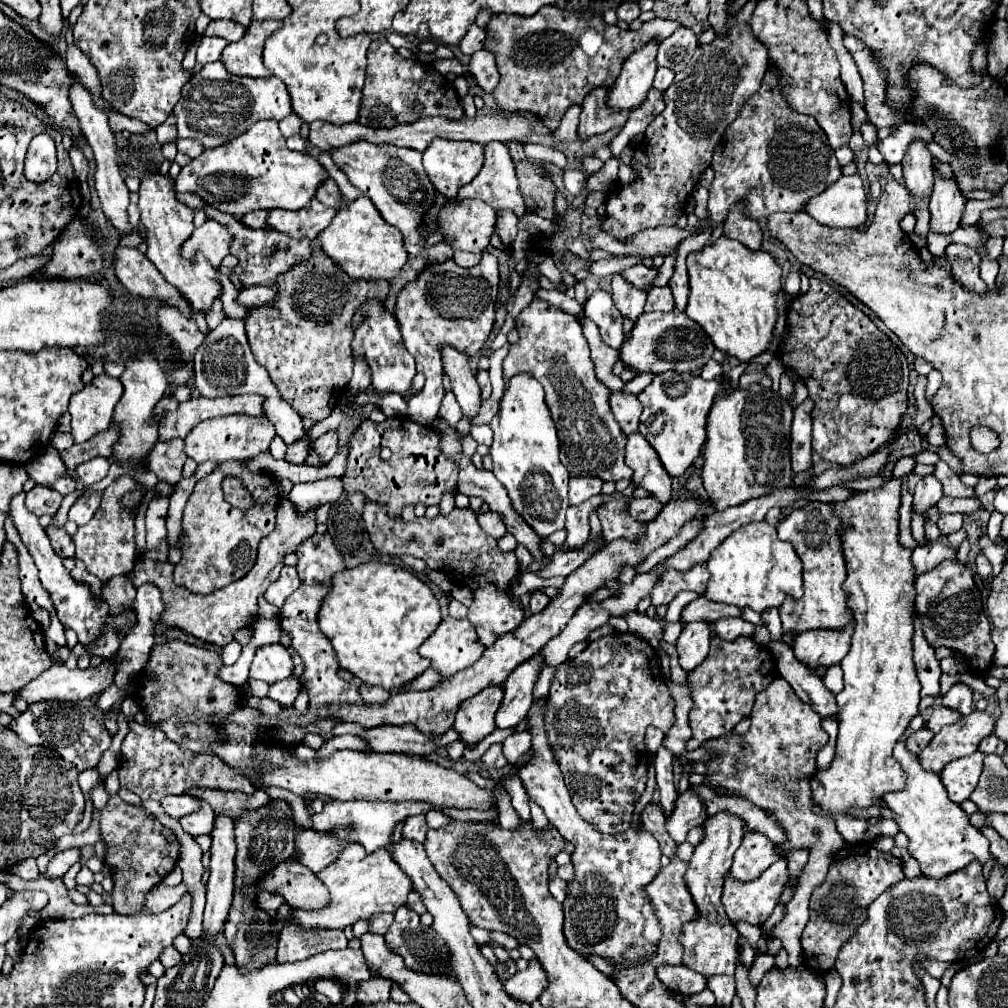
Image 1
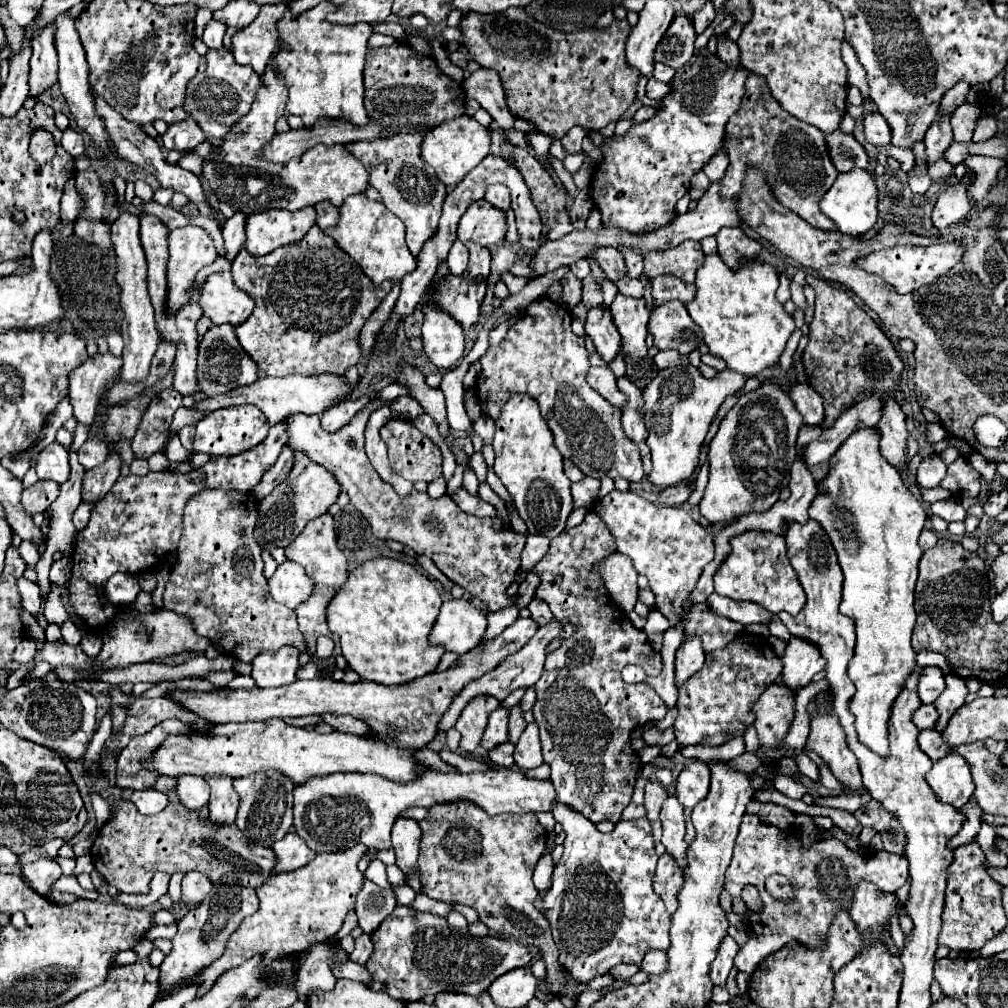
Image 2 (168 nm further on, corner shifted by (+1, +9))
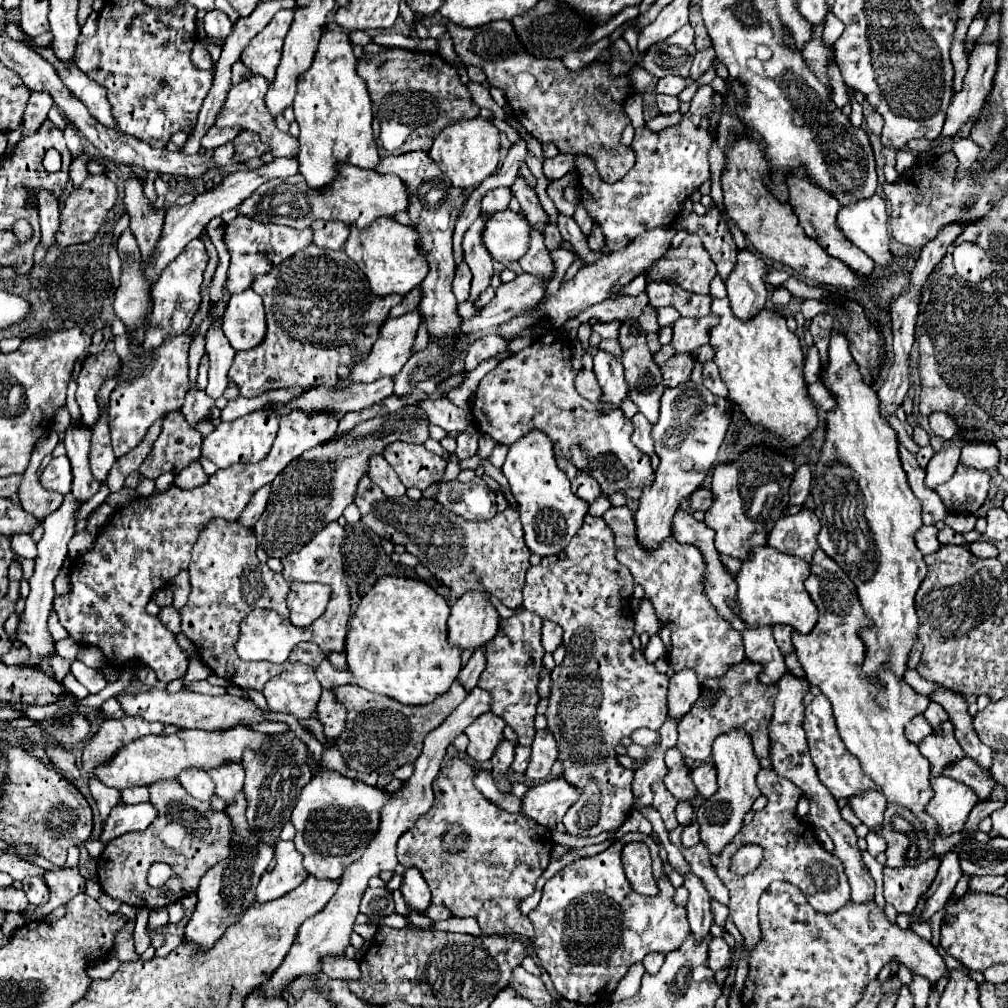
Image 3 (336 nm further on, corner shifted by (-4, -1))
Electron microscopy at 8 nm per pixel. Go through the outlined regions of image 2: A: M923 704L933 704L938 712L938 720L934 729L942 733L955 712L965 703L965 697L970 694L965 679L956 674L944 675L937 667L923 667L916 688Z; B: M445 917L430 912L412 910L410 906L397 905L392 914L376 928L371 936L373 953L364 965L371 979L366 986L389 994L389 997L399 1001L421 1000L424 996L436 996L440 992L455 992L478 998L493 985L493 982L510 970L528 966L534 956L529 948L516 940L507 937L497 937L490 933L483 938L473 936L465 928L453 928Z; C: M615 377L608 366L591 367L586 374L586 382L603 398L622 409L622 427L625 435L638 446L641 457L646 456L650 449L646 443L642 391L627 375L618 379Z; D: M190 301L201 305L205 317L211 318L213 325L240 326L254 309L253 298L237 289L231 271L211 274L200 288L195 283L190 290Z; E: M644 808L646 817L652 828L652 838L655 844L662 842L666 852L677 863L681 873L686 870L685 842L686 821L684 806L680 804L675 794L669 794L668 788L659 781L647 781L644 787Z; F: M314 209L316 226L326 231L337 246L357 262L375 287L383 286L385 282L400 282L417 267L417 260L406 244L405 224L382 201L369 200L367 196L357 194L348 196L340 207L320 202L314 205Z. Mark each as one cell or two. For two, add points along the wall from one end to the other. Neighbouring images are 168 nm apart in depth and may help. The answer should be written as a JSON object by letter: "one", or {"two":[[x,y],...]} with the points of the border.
{"A":{"two":[[944,675],[945,687],[934,700],[934,703]]},"B":"one","C":{"two":[[617,379],[617,387],[627,398],[622,408]]},"D":"one","E":{"two":[[670,794],[662,803],[659,813],[661,841]]},"F":{"two":[[338,207],[339,219],[334,226],[326,231]]}}

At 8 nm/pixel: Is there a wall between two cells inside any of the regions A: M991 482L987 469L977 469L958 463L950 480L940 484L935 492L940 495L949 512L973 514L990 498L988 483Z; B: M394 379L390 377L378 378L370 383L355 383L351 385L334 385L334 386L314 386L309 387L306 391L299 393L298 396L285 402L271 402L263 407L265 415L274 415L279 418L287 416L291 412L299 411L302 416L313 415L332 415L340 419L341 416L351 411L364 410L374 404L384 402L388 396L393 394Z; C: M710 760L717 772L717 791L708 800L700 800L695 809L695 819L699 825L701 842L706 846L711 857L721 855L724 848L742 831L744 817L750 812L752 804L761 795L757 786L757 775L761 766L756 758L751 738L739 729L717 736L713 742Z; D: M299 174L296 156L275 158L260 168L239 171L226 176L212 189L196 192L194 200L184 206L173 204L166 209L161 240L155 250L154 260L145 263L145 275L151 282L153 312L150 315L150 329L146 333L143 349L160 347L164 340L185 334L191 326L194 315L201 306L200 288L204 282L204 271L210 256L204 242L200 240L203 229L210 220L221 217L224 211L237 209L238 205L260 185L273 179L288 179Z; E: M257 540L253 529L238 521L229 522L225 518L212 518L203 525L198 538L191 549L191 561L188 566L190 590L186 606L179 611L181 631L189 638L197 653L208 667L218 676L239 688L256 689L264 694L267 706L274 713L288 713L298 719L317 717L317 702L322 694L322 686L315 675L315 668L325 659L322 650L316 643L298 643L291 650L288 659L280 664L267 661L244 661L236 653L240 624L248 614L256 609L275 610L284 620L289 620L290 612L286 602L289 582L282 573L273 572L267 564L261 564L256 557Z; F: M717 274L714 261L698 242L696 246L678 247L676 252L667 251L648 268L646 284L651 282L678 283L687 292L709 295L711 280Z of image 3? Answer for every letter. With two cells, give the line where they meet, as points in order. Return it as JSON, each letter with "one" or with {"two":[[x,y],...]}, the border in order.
{"A":"one","B":"one","C":"one","D":{"two":[[199,237],[194,237],[163,268],[152,285]]},"E":{"two":[[314,669],[302,661],[291,661],[282,671],[274,675],[263,686],[261,691]]},"F":"one"}

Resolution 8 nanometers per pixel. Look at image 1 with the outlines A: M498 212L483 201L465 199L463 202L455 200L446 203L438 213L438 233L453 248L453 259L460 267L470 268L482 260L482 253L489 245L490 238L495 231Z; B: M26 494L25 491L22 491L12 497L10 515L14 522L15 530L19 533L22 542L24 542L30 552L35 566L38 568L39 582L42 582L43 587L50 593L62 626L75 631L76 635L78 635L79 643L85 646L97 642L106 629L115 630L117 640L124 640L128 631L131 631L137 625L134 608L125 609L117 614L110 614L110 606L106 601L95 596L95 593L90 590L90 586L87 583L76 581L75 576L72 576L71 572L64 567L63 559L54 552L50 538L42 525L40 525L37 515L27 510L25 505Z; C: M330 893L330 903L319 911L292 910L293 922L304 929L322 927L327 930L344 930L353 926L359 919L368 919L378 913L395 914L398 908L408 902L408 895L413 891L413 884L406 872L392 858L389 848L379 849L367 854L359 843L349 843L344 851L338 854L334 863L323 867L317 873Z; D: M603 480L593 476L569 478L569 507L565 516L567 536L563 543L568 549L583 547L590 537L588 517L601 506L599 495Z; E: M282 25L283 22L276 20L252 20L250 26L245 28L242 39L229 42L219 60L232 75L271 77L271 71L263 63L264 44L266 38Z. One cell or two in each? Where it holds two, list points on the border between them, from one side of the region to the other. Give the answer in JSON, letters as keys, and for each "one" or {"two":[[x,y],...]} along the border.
{"A":{"two":[[453,250],[459,249],[481,253]]},"B":"one","C":"one","D":{"two":[[598,495],[595,494],[577,505],[569,506]]},"E":"one"}

